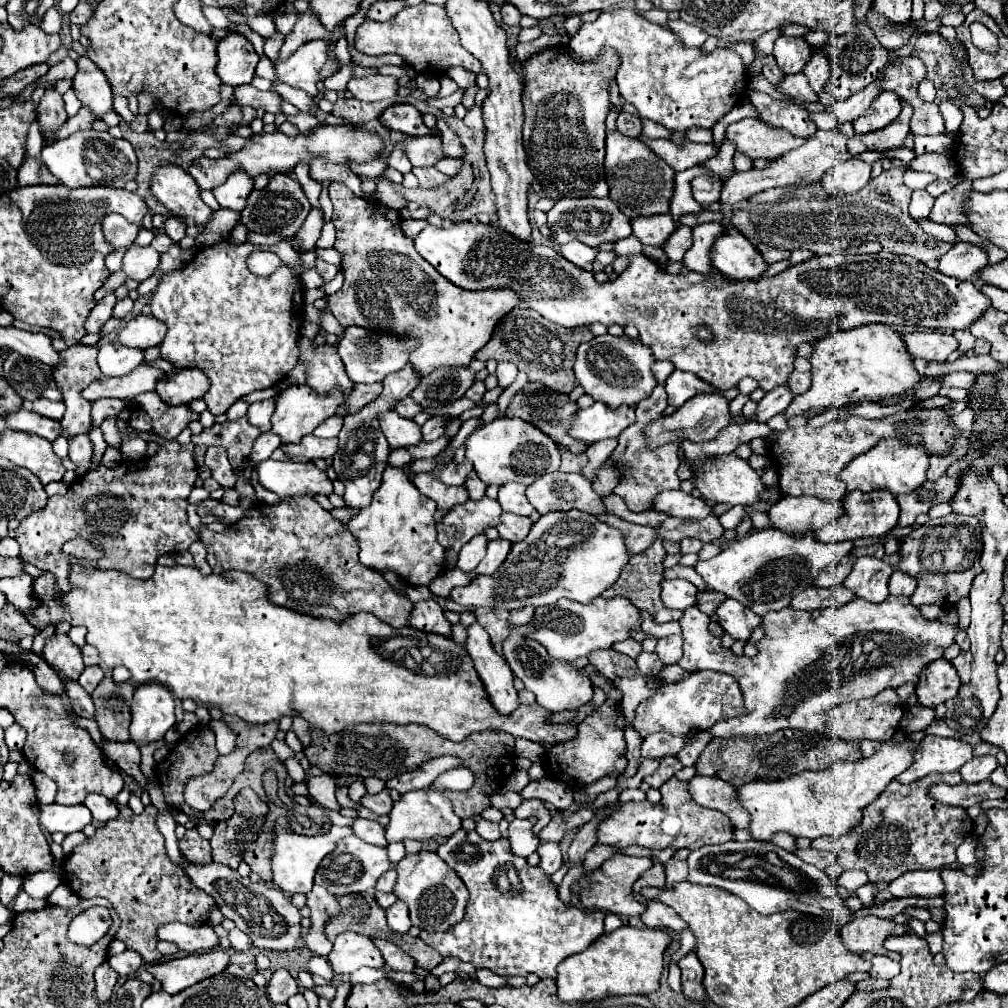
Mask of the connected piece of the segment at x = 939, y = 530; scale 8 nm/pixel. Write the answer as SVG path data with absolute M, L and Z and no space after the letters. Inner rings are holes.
M951 513L947 517L939 517L939 519L929 519L925 525L913 529L911 535L907 535L901 541L901 561L899 561L899 569L905 571L907 575L913 575L917 579L917 589L911 595L911 603L915 607L921 607L925 603L939 603L941 607L953 607L959 603L959 599L969 597L969 589L973 579L979 575L981 565L979 565L979 555L983 551L983 541L979 539L979 521L961 513Z

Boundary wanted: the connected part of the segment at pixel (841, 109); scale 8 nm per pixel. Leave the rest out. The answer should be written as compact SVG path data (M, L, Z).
M879 77L867 89L851 95L851 99L839 101L835 105L835 121L837 121L837 125L841 125L841 123L853 123L857 117L861 117L867 111L867 107L871 105L871 101L875 99L875 95L879 95L881 81L883 81L883 77Z

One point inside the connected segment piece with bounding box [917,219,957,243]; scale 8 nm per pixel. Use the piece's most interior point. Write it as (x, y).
(938, 231)

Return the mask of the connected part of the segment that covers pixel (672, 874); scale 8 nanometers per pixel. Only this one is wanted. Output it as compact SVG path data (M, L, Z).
M677 849L675 855L665 863L665 881L667 881L667 887L687 879L687 861L685 861L687 855L689 855L687 849Z

